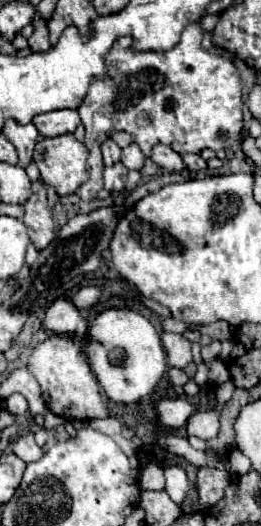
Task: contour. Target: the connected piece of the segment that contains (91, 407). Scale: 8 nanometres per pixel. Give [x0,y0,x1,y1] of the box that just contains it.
[27,335,107,421]

